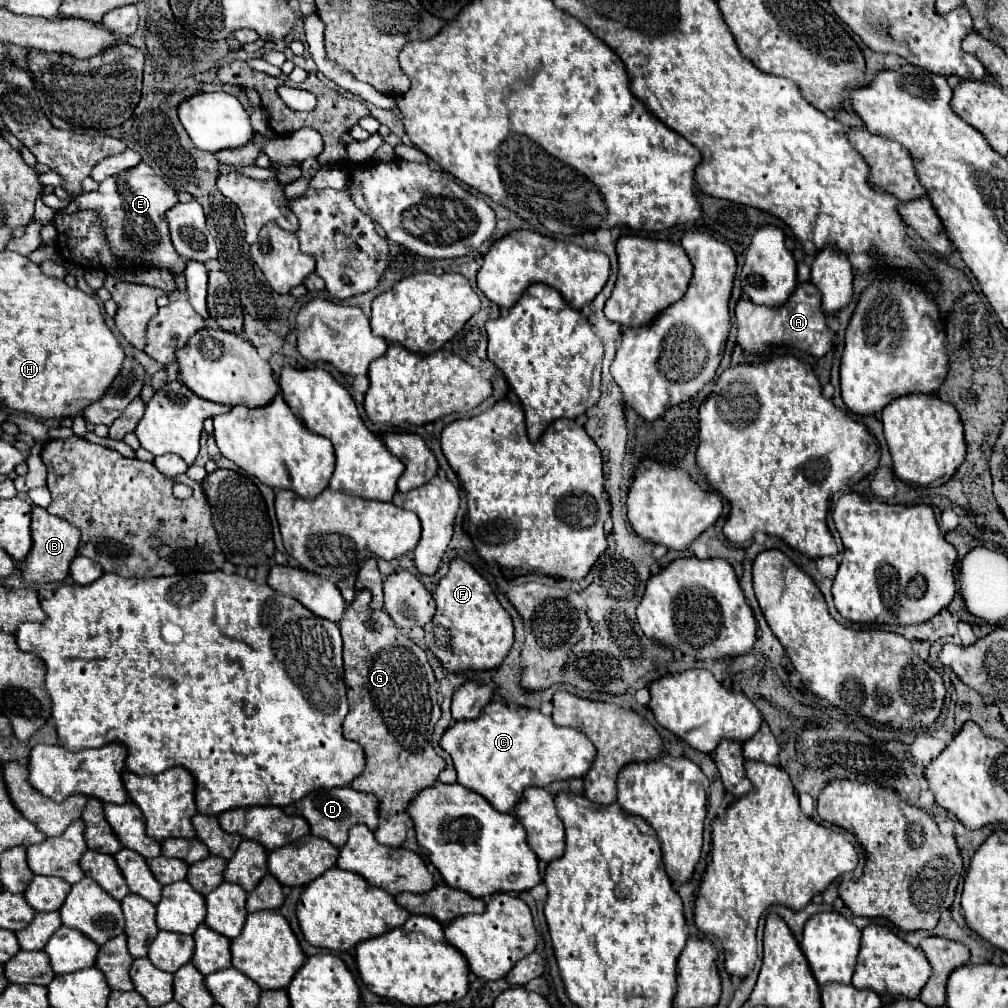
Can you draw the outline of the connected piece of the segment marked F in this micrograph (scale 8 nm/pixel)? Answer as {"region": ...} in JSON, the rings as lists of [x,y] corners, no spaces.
{"region":[[[462,558],[450,562],[448,574],[434,590],[436,614],[424,626],[426,646],[448,672],[494,670],[502,664],[514,642],[510,614],[500,606],[488,582]]]}

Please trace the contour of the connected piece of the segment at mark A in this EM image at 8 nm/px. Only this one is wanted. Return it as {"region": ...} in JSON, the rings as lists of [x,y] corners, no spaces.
{"region":[[[800,284],[782,308],[756,306],[750,300],[740,300],[734,308],[736,316],[736,344],[750,354],[764,354],[772,346],[792,346],[810,356],[822,358],[832,348],[834,332],[826,324],[826,316],[820,308],[820,292],[810,284]]]}

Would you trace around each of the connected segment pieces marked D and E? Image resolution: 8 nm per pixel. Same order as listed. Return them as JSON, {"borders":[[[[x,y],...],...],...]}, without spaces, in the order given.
{"borders":[[[[350,786],[314,790],[314,792],[310,792],[308,796],[304,796],[302,800],[298,800],[294,804],[294,814],[306,818],[306,822],[310,824],[310,834],[312,836],[324,838],[330,844],[334,844],[336,848],[344,846],[344,842],[348,838],[348,830],[354,824],[366,824],[370,830],[374,830],[378,826],[378,802],[376,802],[376,796],[356,792]]],[[[146,162],[108,176],[104,182],[100,182],[98,190],[78,194],[74,202],[78,204],[78,210],[98,212],[106,242],[116,262],[120,262],[122,272],[136,276],[138,270],[156,268],[168,270],[172,276],[184,274],[186,260],[174,250],[166,222],[166,210],[178,204],[178,192],[172,190],[160,176],[156,176]]]]}

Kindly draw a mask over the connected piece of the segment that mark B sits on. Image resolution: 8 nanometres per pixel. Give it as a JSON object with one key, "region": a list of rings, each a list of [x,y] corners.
{"region":[[[34,506],[32,508],[32,552],[22,564],[22,578],[28,582],[58,582],[64,580],[70,572],[70,562],[78,554],[80,544],[80,530],[74,524],[66,522],[60,516],[52,516],[46,508]]]}

